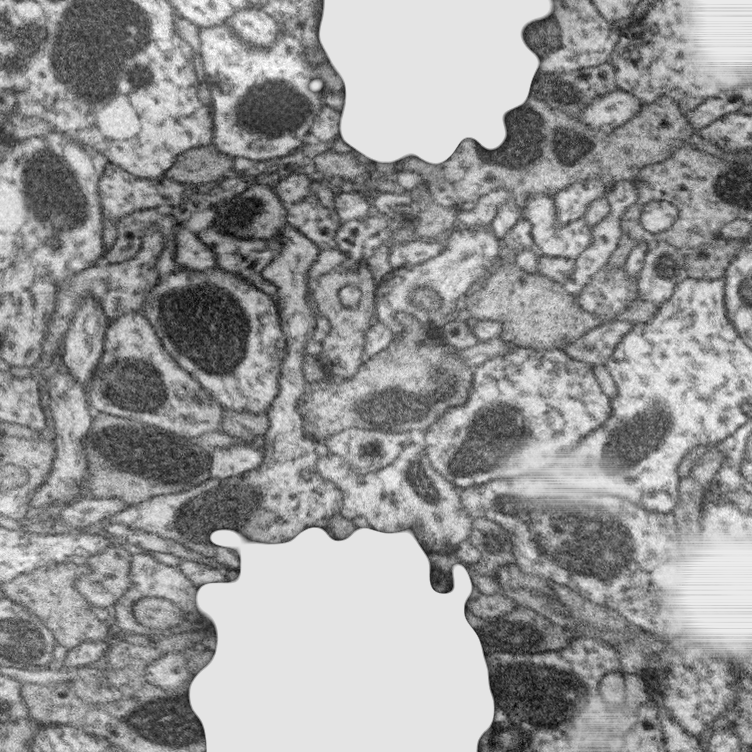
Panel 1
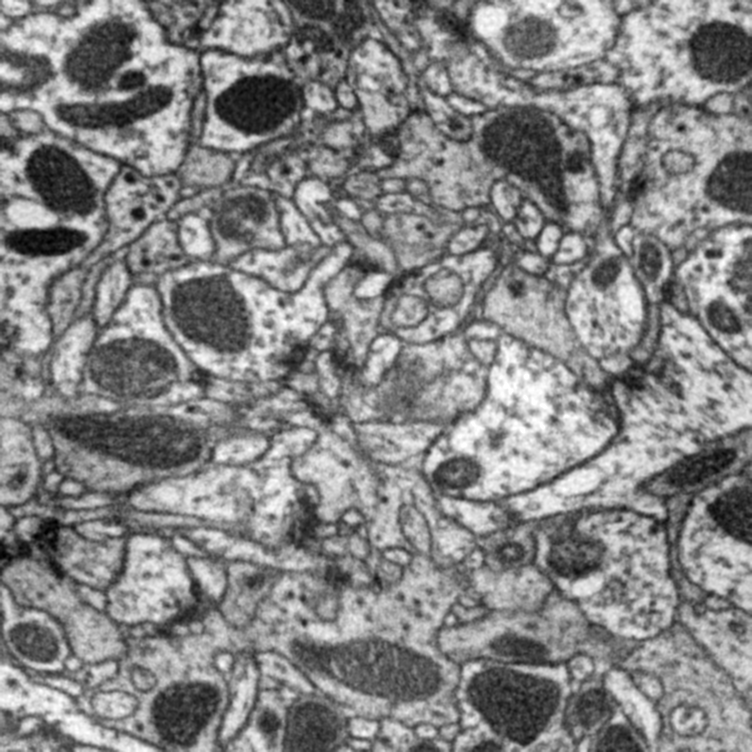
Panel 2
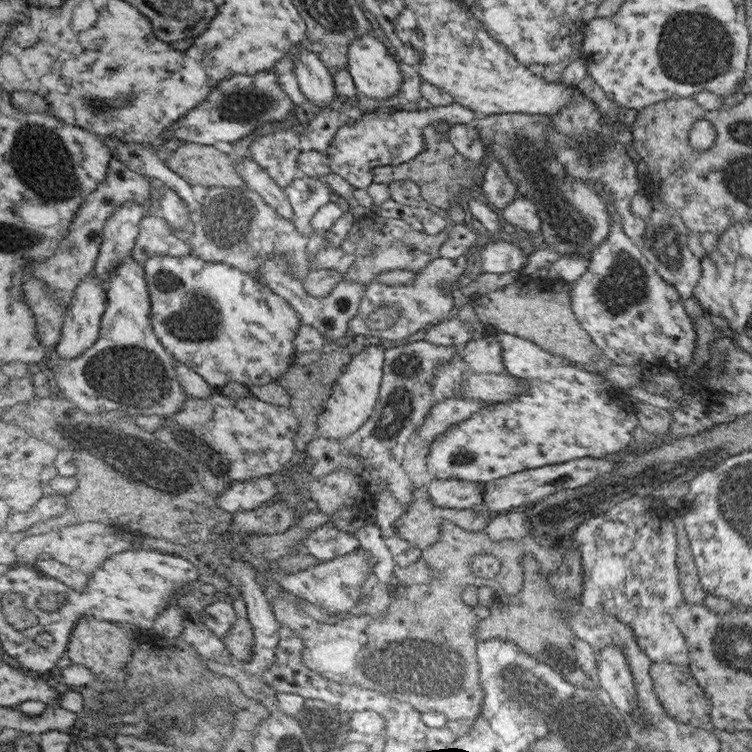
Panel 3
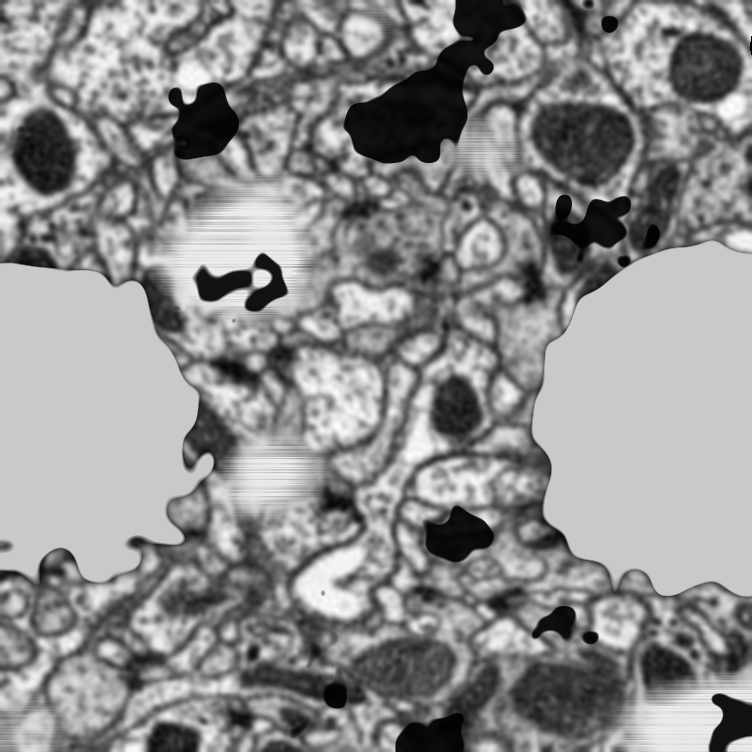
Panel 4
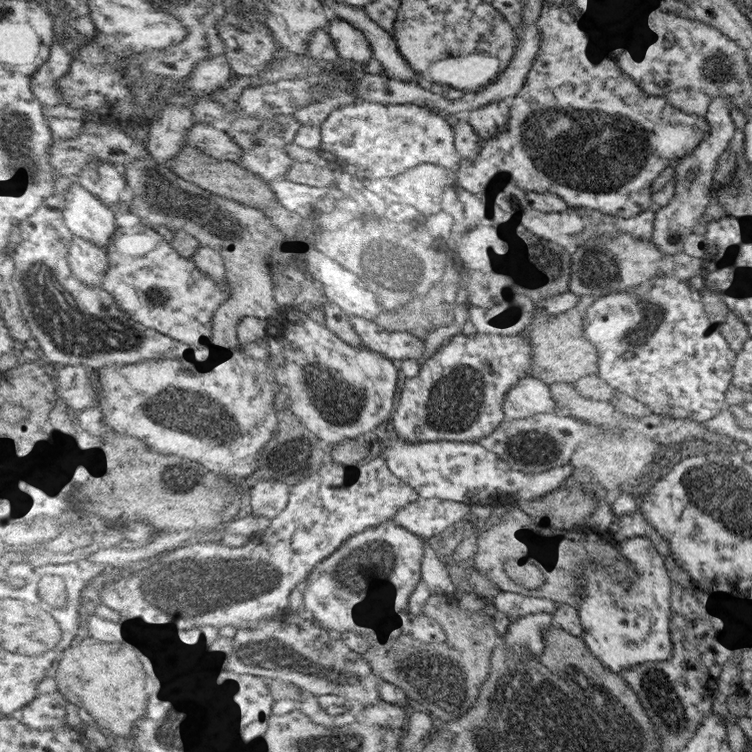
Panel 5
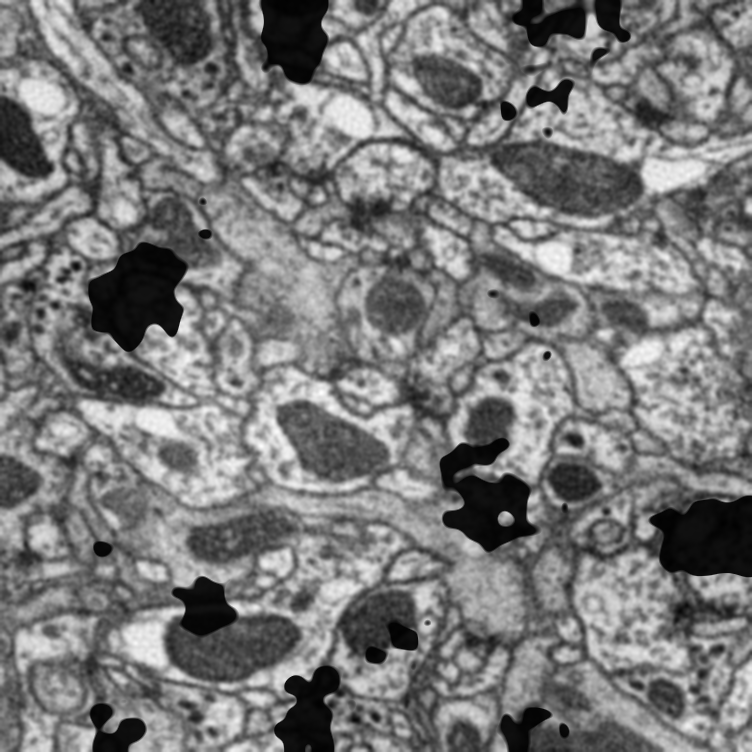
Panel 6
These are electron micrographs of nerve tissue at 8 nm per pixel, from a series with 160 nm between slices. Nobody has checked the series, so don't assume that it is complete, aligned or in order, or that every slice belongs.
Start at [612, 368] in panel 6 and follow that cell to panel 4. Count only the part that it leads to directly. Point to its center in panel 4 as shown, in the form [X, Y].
[533, 346]

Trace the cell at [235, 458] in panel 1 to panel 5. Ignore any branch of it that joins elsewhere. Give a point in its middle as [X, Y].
[266, 499]

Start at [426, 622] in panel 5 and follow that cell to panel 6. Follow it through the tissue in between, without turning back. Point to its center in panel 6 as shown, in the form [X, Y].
[491, 677]

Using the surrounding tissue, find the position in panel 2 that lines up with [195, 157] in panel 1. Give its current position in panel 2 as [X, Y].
[198, 155]

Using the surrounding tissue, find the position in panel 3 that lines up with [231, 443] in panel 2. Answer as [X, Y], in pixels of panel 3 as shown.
[228, 472]

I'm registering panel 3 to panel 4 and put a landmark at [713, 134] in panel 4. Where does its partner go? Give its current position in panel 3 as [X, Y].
[714, 115]

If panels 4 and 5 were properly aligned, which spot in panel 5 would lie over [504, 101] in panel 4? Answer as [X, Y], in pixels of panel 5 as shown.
[499, 119]

